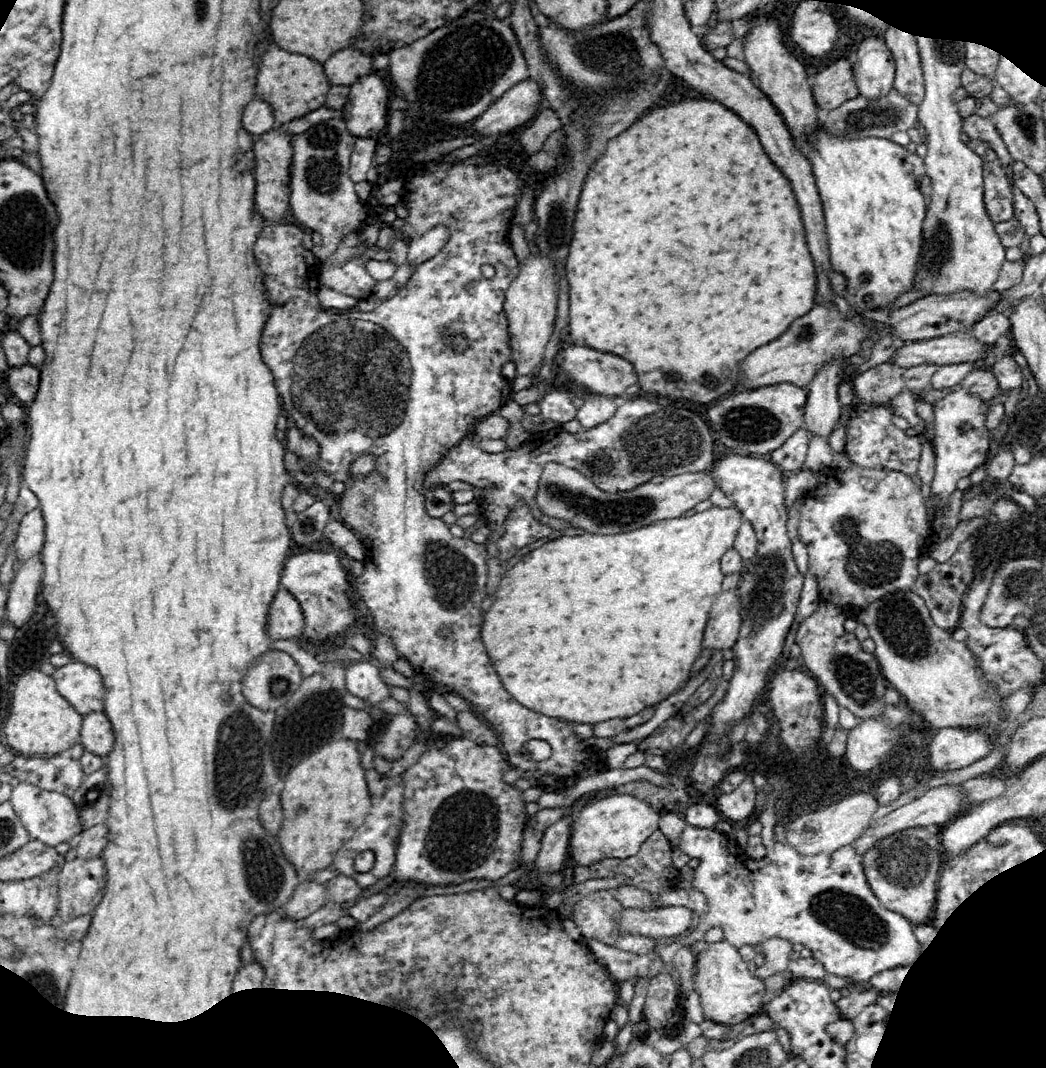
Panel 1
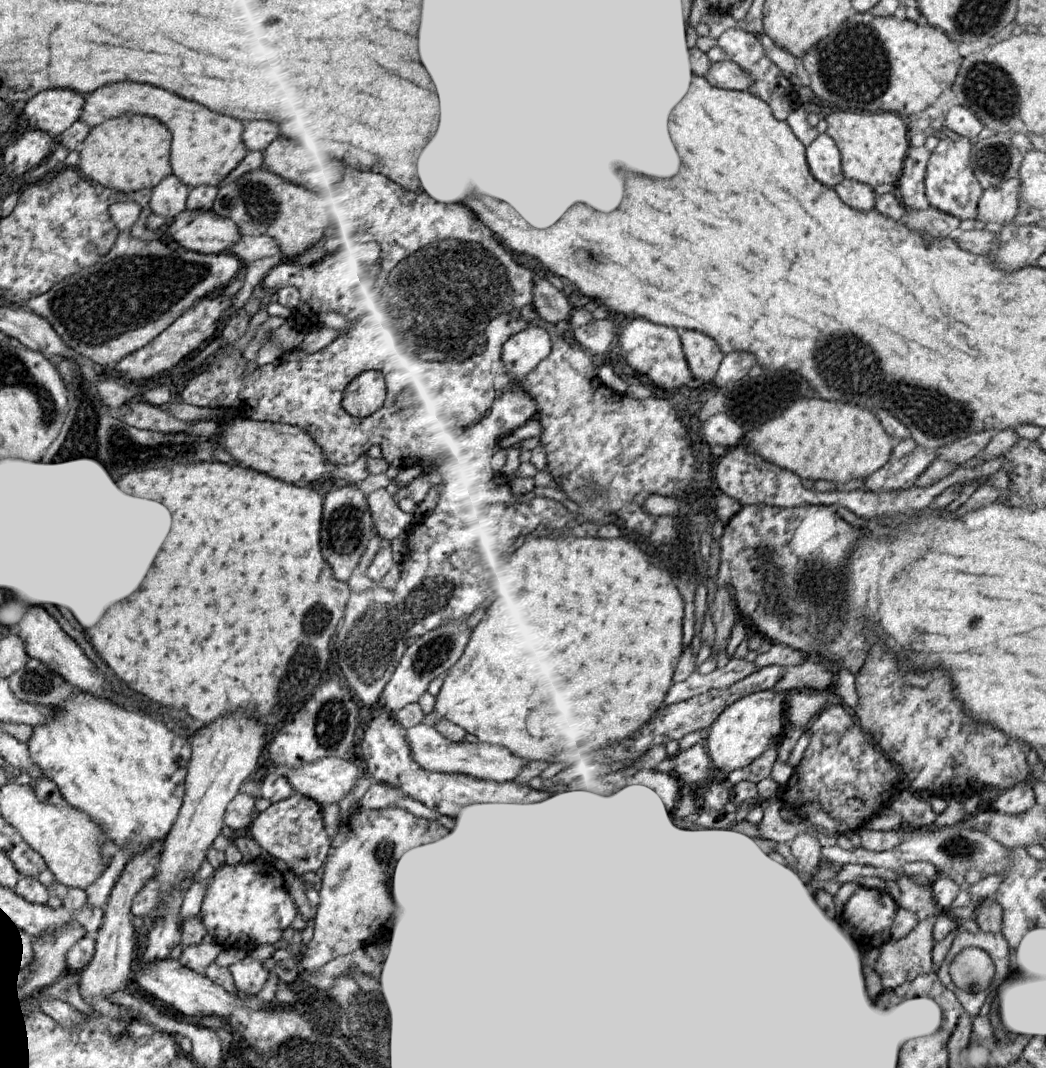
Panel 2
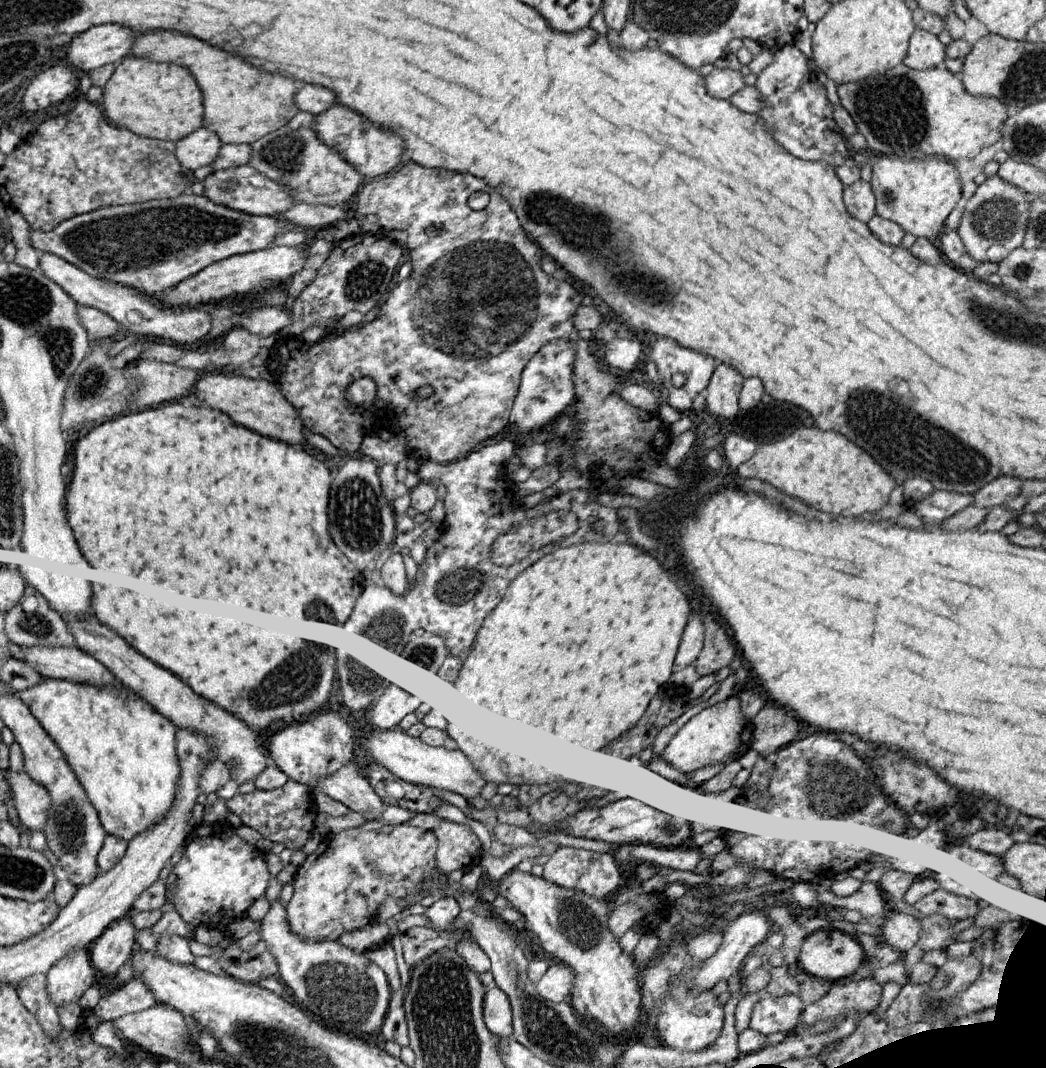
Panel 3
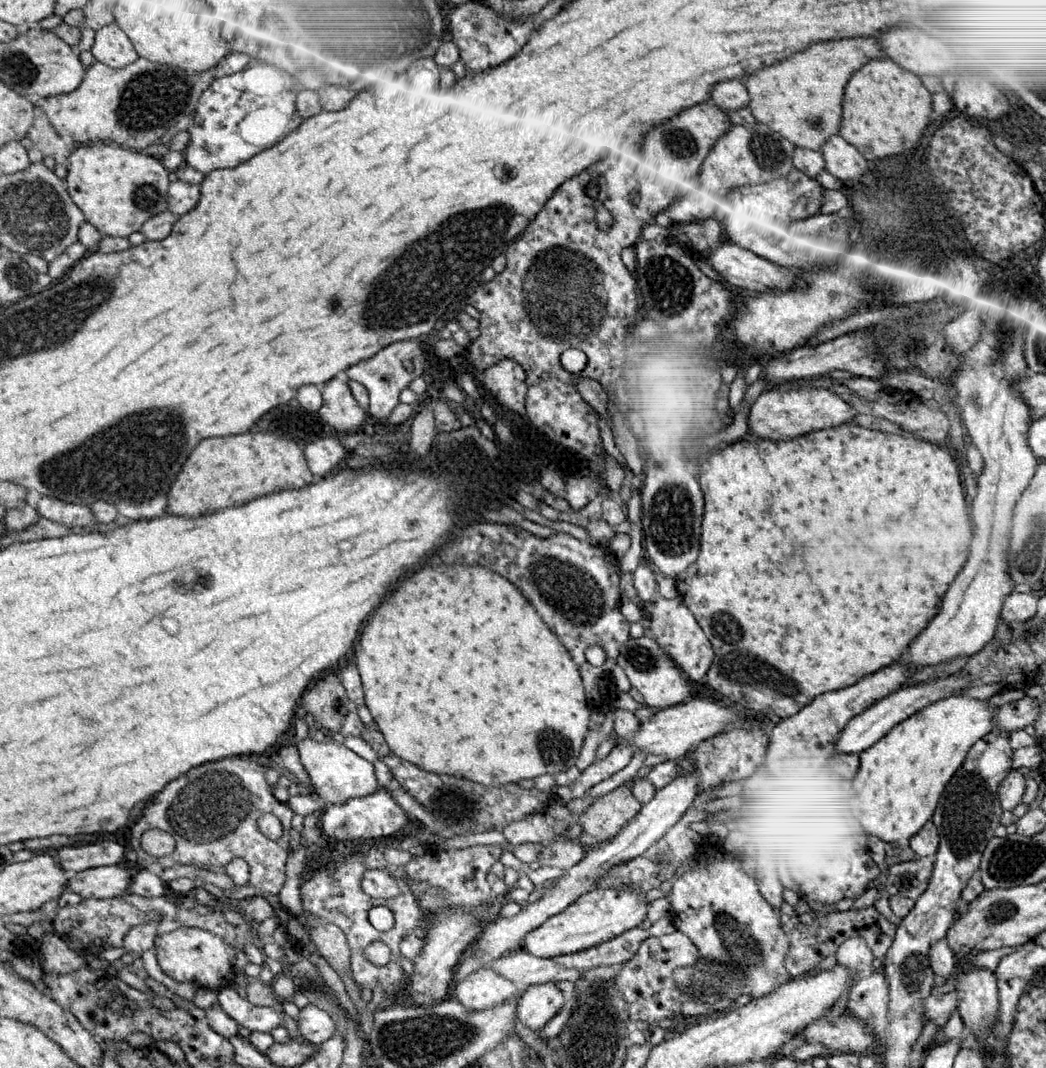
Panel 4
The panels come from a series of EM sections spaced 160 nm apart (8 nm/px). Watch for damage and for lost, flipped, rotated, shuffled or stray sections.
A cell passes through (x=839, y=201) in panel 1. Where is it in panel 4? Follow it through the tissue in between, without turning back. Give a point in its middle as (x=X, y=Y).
(x=898, y=779)

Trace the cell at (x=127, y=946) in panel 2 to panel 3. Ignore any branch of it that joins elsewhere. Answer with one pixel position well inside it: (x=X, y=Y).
(x=71, y=977)

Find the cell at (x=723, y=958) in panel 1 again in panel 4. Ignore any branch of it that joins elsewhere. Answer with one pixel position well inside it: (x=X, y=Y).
(x=189, y=955)

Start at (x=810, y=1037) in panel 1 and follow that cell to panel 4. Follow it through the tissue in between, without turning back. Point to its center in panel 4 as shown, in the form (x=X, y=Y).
(x=262, y=1020)

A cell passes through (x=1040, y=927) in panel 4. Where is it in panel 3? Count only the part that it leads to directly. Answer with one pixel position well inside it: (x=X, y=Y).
(x=5, y=923)

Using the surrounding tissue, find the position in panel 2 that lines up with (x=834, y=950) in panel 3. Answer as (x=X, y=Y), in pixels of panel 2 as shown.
(x=878, y=918)

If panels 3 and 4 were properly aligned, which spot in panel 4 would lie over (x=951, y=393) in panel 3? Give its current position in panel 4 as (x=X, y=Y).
(x=81, y=400)

